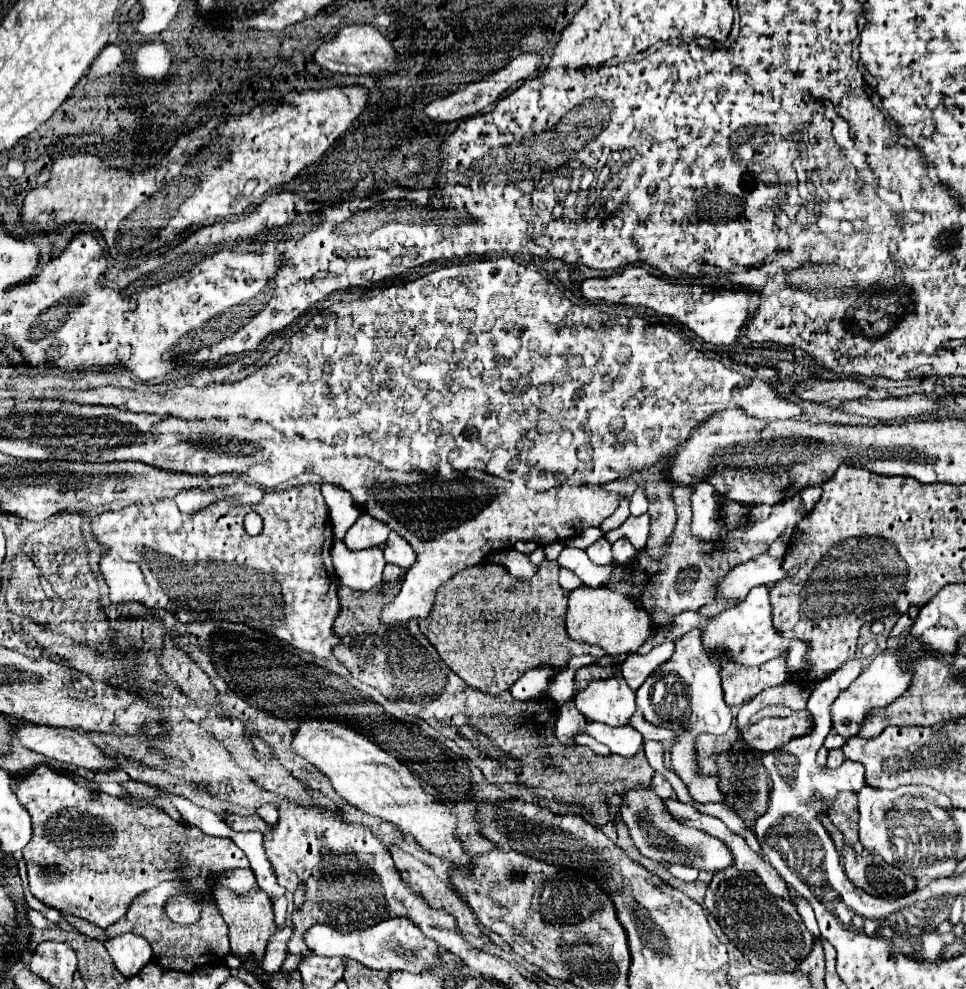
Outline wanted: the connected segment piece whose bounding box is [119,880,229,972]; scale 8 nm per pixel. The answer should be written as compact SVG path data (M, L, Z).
M173 880L173 882L163 882L157 888L143 892L141 896L135 898L127 918L123 918L119 924L119 928L123 928L121 932L133 932L143 936L155 954L155 962L165 968L165 970L181 970L181 972L193 972L195 968L207 966L215 960L225 960L229 956L229 938L227 938L227 924L221 920L221 914L217 912L217 906L213 904L213 900L205 900L205 908L203 908L203 916L197 924L193 926L179 926L173 924L169 920L169 916L165 916L163 912L163 902L185 890L189 884L185 880Z

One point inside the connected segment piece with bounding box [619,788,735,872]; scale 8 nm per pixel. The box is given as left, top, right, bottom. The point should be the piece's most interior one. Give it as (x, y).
(656, 833)

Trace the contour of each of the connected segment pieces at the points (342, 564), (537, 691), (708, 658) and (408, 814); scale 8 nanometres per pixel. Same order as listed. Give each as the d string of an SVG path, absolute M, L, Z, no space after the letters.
M335 540L331 548L333 564L337 570L339 584L351 590L369 590L381 582L383 574L383 550L373 546L365 550L347 550L343 540Z
M537 666L537 668L525 672L517 680L517 686L511 688L511 694L517 696L519 702L527 702L531 698L535 700L547 692L547 686L549 686L553 674L555 674L555 670L551 666Z
M691 630L675 642L673 656L663 662L635 692L637 706L643 710L643 716L651 724L669 728L679 736L691 736L691 742L695 742L699 734L727 732L733 716L723 700L721 668L723 650L707 648L701 640L701 632Z
M301 720L297 724L299 728L293 736L295 752L317 766L331 780L335 792L351 806L395 824L403 834L413 836L417 844L441 860L457 862L465 856L459 836L455 834L455 816L431 792L423 790L409 768L395 756L383 752L371 740L341 722Z

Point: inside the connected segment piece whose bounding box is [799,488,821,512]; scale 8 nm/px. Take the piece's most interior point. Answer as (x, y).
(811, 495)

